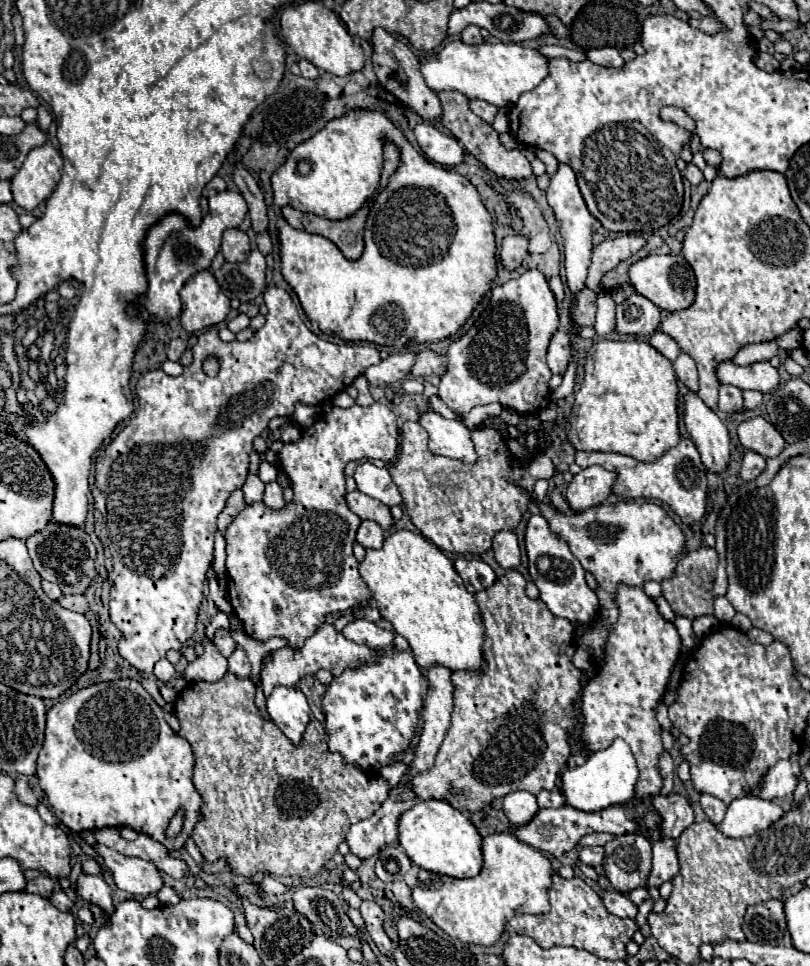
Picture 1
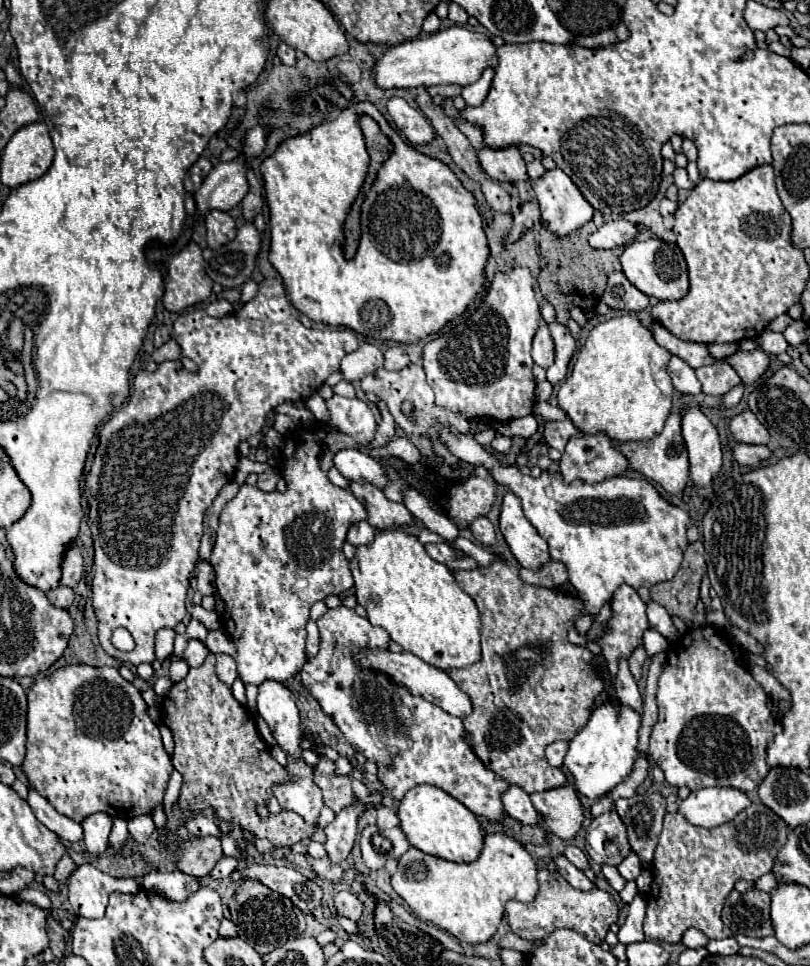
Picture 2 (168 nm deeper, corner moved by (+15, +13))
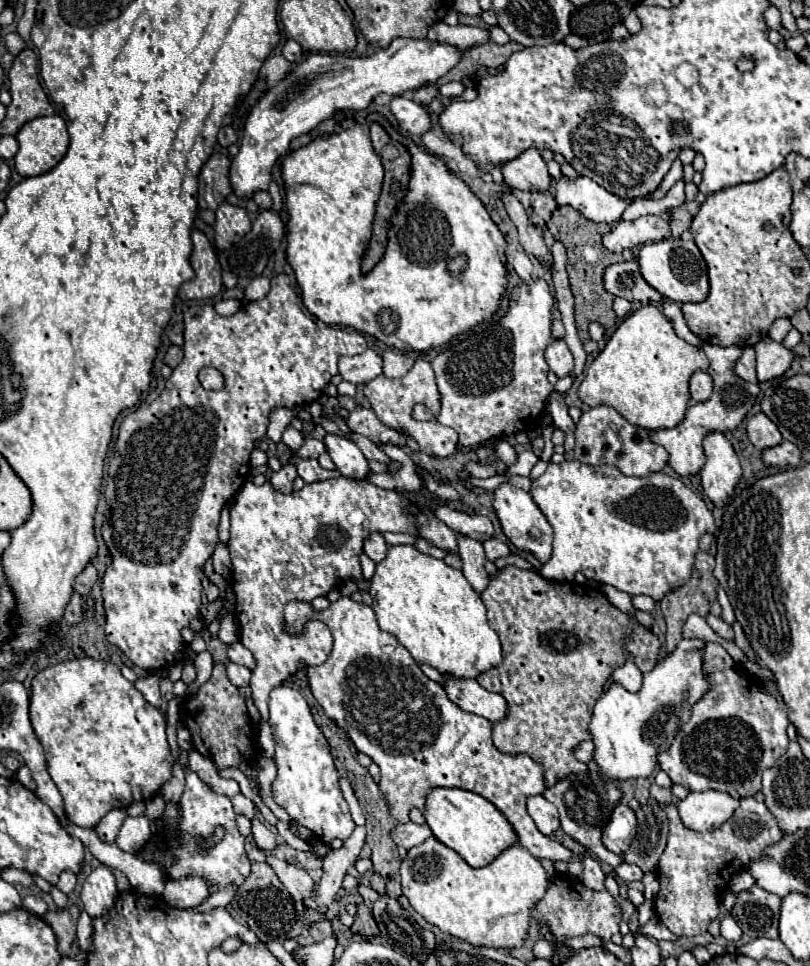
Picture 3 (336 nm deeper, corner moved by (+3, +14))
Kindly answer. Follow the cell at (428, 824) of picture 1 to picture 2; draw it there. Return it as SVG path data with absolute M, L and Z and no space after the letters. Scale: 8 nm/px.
M417 785L399 803L397 811L401 819L401 829L405 831L409 843L423 853L455 861L455 863L473 863L483 849L483 829L477 817L455 797L433 785Z

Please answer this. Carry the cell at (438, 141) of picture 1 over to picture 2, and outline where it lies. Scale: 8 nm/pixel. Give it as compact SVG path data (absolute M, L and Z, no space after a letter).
M391 97L387 101L387 111L389 111L393 123L397 125L397 129L409 139L409 143L427 145L433 141L433 127L417 109L413 109L409 103L405 103L405 99Z

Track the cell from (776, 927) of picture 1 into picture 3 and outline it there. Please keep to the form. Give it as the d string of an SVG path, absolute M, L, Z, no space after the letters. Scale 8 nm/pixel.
M753 886L737 894L731 916L747 938L779 938L779 906L777 894Z

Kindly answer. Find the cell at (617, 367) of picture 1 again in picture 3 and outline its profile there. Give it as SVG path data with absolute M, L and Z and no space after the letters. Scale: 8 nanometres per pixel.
M649 304L629 314L619 324L607 346L585 370L577 394L585 406L611 406L639 428L651 432L675 428L685 418L687 402L691 398L689 378L697 368L709 368L709 358L703 348L681 340L659 308Z

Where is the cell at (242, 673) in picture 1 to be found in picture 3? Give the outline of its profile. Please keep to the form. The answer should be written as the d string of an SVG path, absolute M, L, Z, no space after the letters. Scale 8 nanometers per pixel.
M229 662L227 664L227 674L229 674L229 680L237 686L237 688L245 688L249 684L249 678L251 678L251 670L245 668L245 666L239 666L235 662Z

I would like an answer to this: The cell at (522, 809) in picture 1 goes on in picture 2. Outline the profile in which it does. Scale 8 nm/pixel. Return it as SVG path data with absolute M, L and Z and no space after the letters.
M511 785L503 793L503 805L505 805L505 811L513 819L517 819L519 823L523 823L523 825L537 825L539 823L539 813L535 811L529 795L521 787Z

